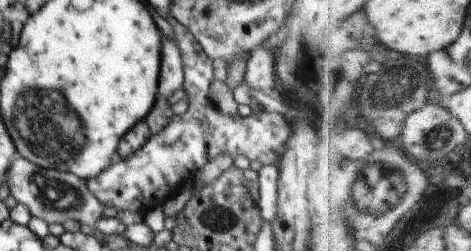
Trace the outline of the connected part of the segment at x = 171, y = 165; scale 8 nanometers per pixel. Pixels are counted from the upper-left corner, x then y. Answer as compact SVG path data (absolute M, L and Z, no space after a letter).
M171 21L171 26L175 31L175 40L180 51L183 64L183 90L187 94L189 108L187 112L181 116L173 116L171 122L159 130L157 134L153 134L139 150L135 150L133 154L129 154L126 158L116 157L114 164L111 164L106 170L103 170L98 176L89 178L86 181L89 191L103 204L105 207L113 207L117 211L139 212L145 213L145 208L160 207L169 196L175 194L185 184L191 182L196 171L203 168L208 162L216 159L219 154L229 154L231 158L237 155L243 155L249 161L258 161L263 165L277 165L279 162L279 154L285 147L285 142L289 140L289 132L291 132L290 119L281 114L271 112L252 112L247 118L238 116L228 116L216 109L208 98L208 91L214 82L214 65L212 59L205 54L199 42L193 37L189 30L186 30L179 22Z

